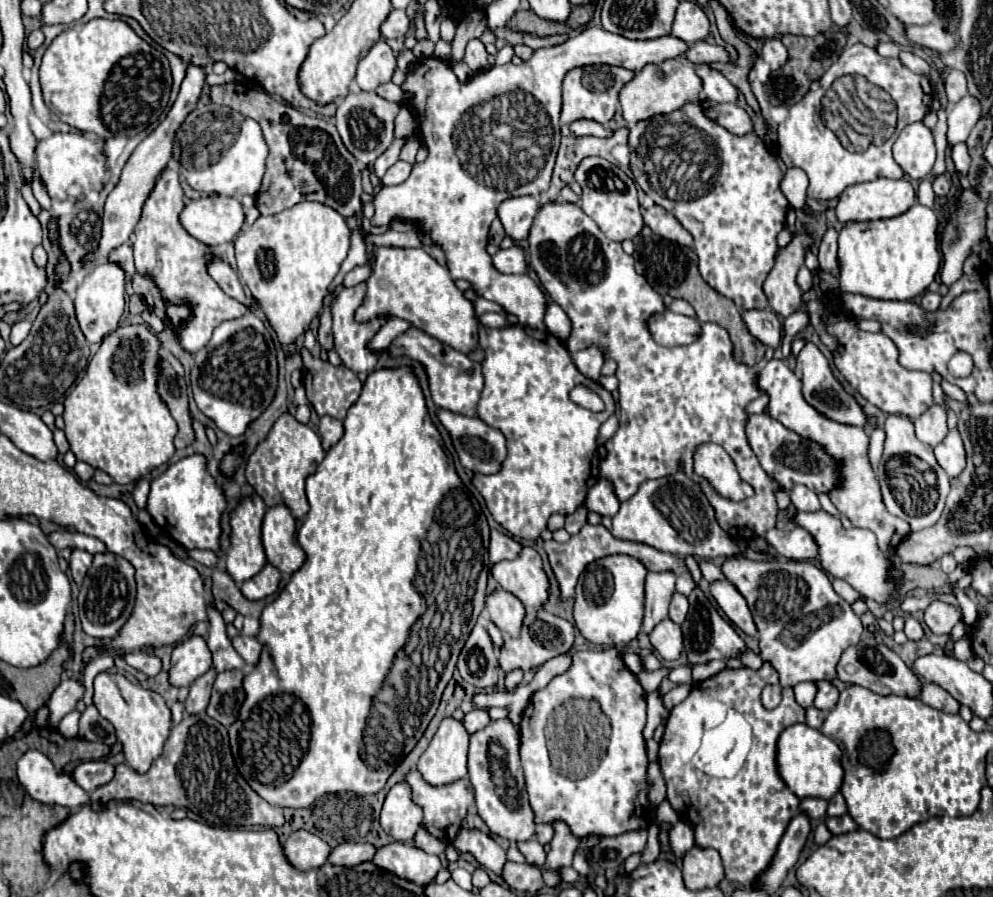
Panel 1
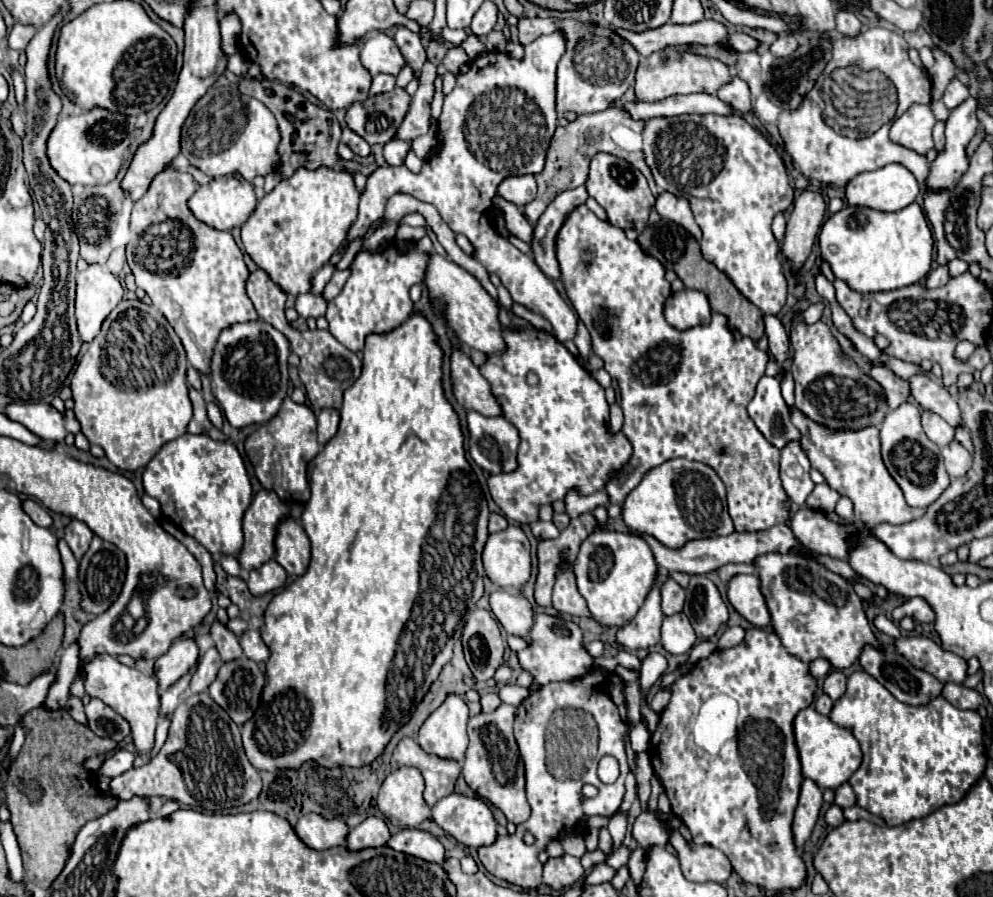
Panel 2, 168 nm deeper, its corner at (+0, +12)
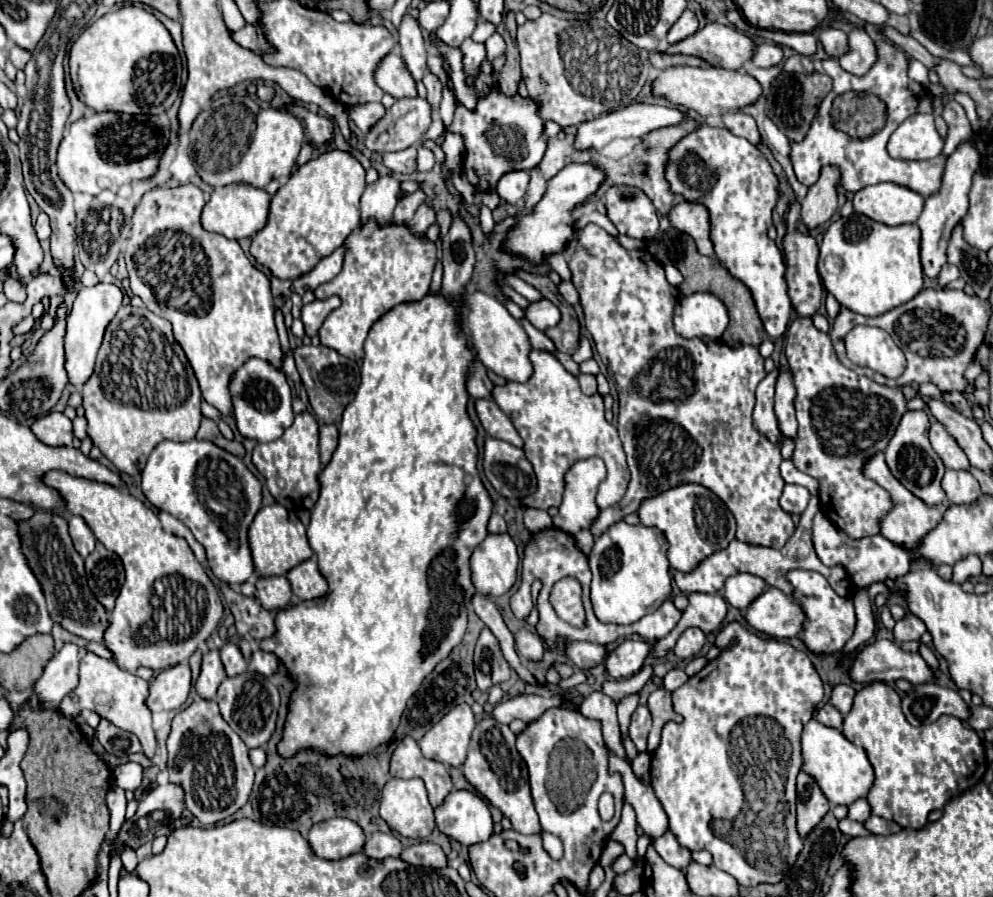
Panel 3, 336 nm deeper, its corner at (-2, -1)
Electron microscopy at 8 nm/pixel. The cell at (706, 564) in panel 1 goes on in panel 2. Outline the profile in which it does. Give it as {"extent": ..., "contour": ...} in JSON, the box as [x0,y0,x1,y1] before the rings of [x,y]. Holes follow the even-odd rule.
{"extent":[718,564,756,582],"contour":[[[726,564],[718,570],[718,576],[722,582],[728,582],[730,578],[734,578],[736,574],[752,574],[756,568],[750,564]]]}

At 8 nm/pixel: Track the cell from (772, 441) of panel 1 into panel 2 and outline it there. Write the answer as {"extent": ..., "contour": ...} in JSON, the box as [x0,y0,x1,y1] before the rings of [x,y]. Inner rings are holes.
{"extent":[748,376,800,448],"contour":[[[762,376],[756,394],[748,404],[748,414],[756,428],[776,448],[784,448],[790,440],[800,440],[798,430],[790,422],[790,412],[780,394],[780,380]]]}

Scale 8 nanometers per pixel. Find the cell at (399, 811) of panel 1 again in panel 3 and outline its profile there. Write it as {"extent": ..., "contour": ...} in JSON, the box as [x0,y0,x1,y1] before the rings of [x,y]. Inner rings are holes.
{"extent":[380,779,436,839],"contour":[[[390,779],[382,791],[380,817],[410,839],[424,839],[436,827],[434,811],[420,779]]]}

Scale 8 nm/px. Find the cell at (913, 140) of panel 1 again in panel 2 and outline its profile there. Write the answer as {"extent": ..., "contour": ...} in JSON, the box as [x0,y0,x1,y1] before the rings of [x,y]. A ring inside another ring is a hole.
{"extent":[890,104,936,154],"contour":[[[912,104],[900,118],[892,122],[890,140],[918,154],[926,154],[934,146],[932,142],[934,124],[936,124],[936,118],[930,106]]]}

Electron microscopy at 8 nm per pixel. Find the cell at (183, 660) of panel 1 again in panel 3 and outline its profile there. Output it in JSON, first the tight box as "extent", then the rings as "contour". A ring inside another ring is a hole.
{"extent":[146,663,192,711],"contour":[[[188,663],[174,665],[156,675],[150,683],[150,695],[146,699],[150,711],[172,711],[178,709],[190,693],[192,671]]]}

